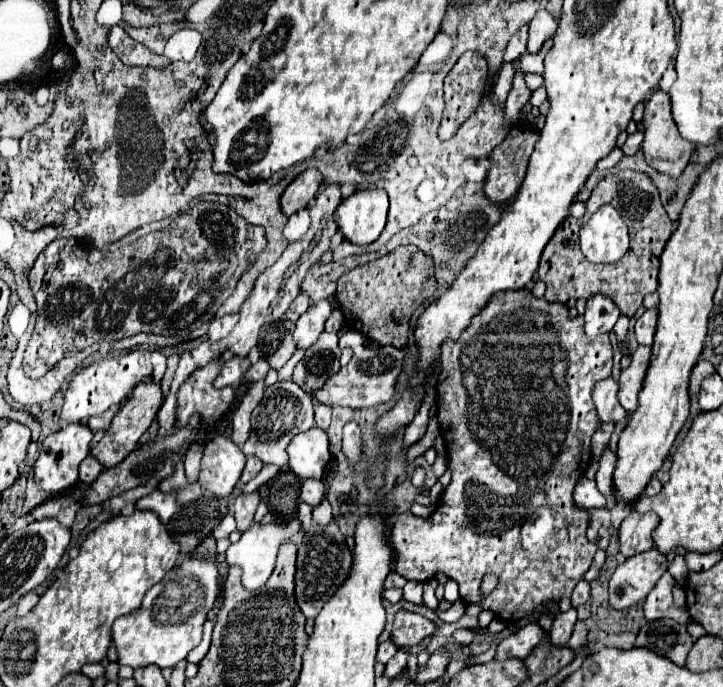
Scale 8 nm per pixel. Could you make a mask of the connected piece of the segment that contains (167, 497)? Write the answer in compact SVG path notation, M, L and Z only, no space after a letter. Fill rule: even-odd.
M155 490L153 494L141 498L137 504L135 504L137 510L151 510L159 516L159 520L163 524L169 522L169 518L177 512L177 500L175 500L175 494L163 494L161 490Z

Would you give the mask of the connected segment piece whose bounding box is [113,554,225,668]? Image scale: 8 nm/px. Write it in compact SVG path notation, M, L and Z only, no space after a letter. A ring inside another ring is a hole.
M221 554L211 560L187 558L179 566L171 568L163 580L145 594L143 604L137 610L117 618L113 624L113 644L119 652L119 664L131 668L157 664L167 668L183 660L201 642L207 612L221 594L219 564L223 562L225 556Z

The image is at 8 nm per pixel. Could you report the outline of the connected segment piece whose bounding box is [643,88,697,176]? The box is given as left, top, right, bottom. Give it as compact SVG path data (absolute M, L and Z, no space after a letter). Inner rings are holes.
M657 88L655 94L651 96L651 100L645 104L643 134L645 134L645 140L643 140L645 160L653 168L657 168L661 172L667 172L671 176L679 176L683 172L683 168L689 164L691 154L697 152L697 146L693 142L681 138L681 134L677 130L677 124L673 120L673 114L671 114L671 96L667 92L663 92L661 88Z

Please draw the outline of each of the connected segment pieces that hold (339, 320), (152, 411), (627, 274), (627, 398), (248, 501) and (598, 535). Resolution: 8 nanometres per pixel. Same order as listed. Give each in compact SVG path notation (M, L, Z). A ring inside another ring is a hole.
M335 308L333 312L331 312L331 316L327 318L327 322L325 322L325 332L339 332L341 328L343 328L343 314L341 314L341 310L339 308Z
M147 380L147 382L141 382L139 386L135 386L131 398L115 414L115 418L113 418L109 430L105 432L105 436L101 438L101 442L97 442L91 448L91 454L95 458L99 458L105 468L113 468L119 462L123 462L123 458L127 458L139 446L139 438L147 432L147 428L155 420L155 416L157 416L157 412L161 408L161 402L163 402L163 392L161 392L161 384L159 382Z
M619 170L607 174L593 188L589 200L585 202L583 218L565 218L563 226L555 230L551 242L547 242L547 250L543 250L543 258L539 262L539 280L547 284L545 300L549 302L567 302L569 298L589 298L591 294L607 294L615 298L621 314L633 316L637 308L643 304L645 294L655 292L659 286L659 258L661 252L671 238L673 226L671 220L659 200L659 192L651 178L637 170ZM603 204L615 204L623 222L631 234L629 252L615 264L591 264L583 258L579 250L579 230L581 226L601 208Z
M637 346L637 350L631 356L631 366L621 372L619 402L627 410L627 414L633 414L635 408L639 408L639 392L643 388L643 380L649 370L649 360L651 346Z
M253 492L253 494L239 494L239 496L235 498L233 512L235 512L235 520L237 520L237 530L239 530L239 532L245 532L245 530L251 526L259 502L261 502L259 492Z
M593 508L591 512L591 526L587 528L589 542L597 544L597 548L607 550L611 540L611 518L609 508Z

